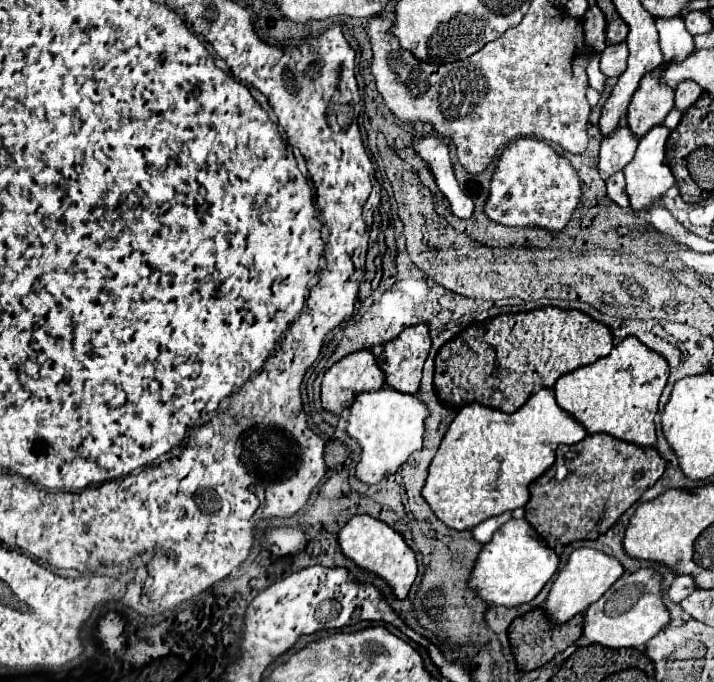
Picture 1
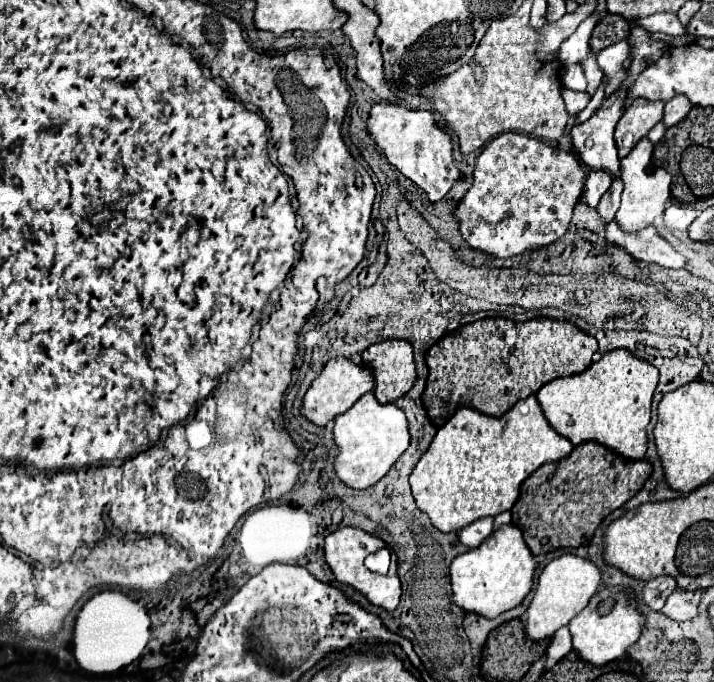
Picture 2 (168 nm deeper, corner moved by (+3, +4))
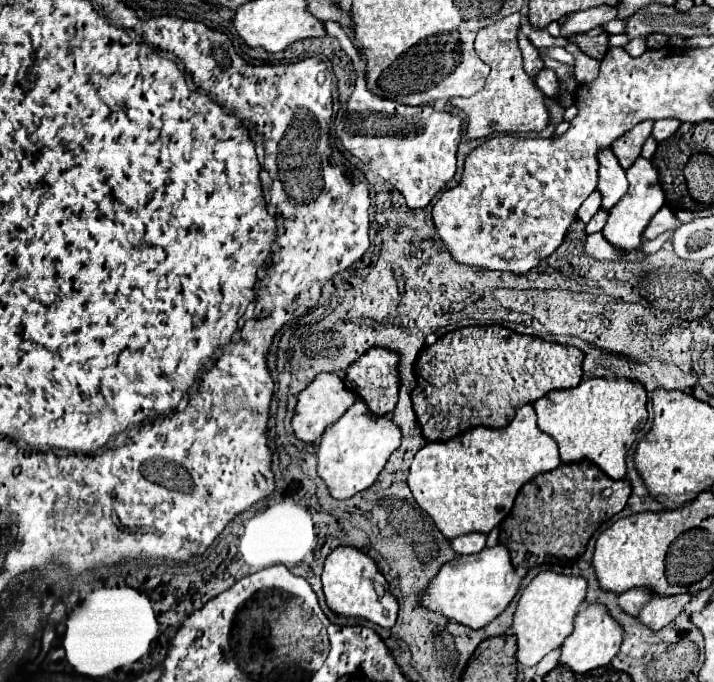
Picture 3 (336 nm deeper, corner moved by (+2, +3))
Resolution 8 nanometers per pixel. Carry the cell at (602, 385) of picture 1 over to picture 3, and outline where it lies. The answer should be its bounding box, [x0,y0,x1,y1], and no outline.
[534,378,648,478]

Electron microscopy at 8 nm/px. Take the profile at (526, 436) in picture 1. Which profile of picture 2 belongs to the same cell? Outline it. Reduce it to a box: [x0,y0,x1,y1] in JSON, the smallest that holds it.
[409,395,573,533]

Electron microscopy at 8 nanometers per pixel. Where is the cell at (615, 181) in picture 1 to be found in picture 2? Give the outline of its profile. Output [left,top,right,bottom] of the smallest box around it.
[597,179,623,223]

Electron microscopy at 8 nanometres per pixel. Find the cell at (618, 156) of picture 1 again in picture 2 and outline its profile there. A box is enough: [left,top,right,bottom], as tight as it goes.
[583,173,611,207]

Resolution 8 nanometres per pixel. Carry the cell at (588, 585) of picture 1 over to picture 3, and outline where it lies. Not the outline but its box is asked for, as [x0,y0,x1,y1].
[512,570,586,666]

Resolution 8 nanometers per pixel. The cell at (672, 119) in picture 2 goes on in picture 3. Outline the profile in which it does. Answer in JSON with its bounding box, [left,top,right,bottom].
[652,118,680,142]

